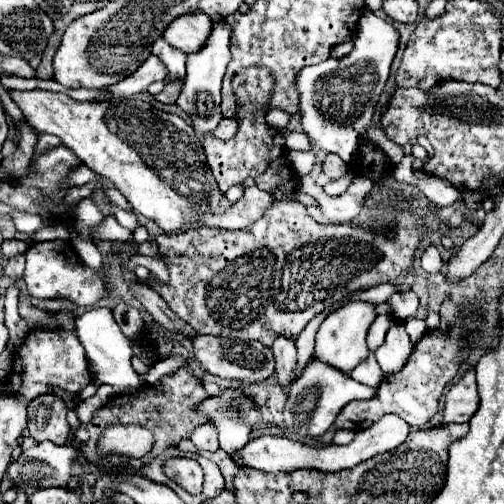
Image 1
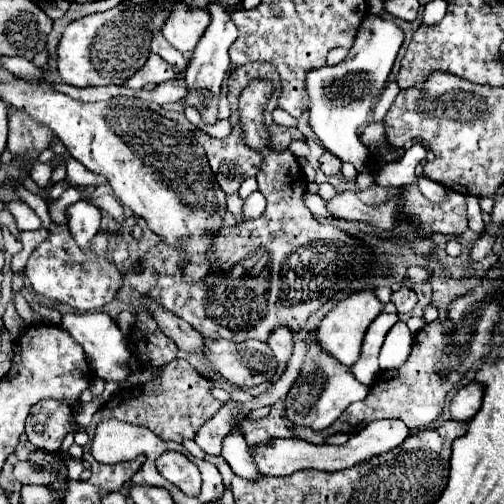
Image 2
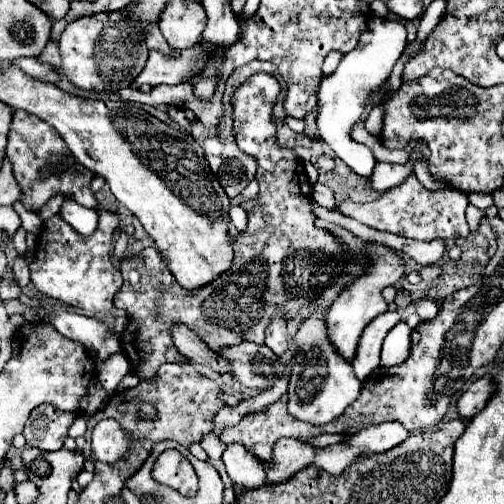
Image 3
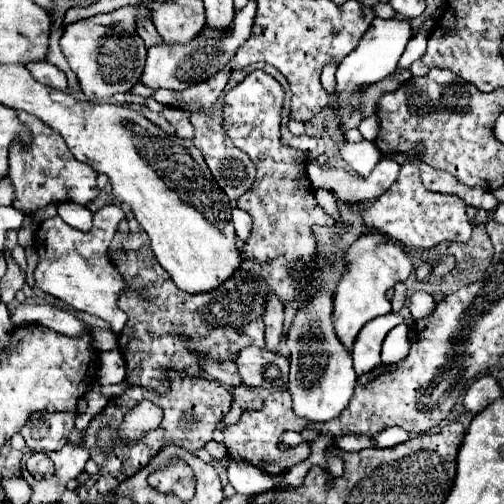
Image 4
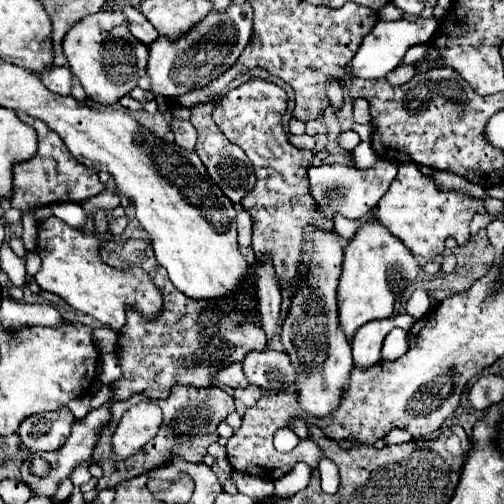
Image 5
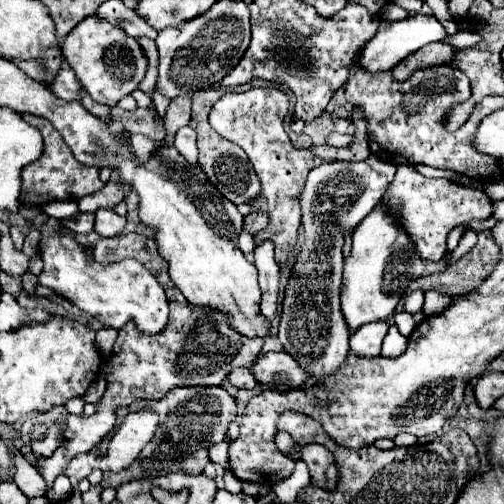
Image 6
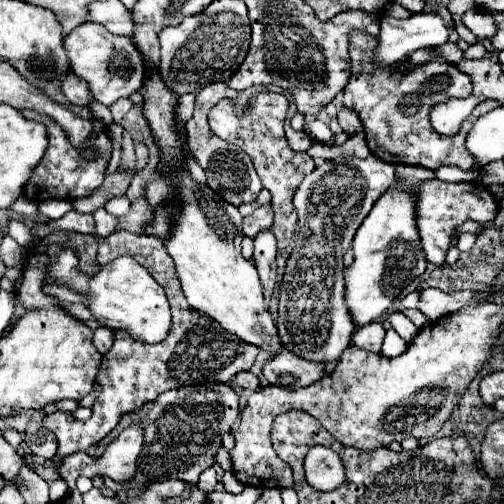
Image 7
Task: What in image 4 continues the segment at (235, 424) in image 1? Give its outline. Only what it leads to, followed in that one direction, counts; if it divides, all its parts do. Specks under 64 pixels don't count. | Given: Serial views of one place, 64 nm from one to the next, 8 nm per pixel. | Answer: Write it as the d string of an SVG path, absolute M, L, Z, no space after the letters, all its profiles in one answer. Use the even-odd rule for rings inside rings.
M228 456L228 462L230 462L228 480L236 488L238 494L244 494L244 496L252 498L252 496L258 496L262 492L274 490L272 478L268 474L260 472L258 468L254 468L252 464L234 460L232 456Z

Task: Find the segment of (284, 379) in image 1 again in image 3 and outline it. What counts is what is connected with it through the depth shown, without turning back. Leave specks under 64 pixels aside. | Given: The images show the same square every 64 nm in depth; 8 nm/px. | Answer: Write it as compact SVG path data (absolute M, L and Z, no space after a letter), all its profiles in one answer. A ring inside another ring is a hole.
M274 316L272 318L272 324L268 326L268 332L266 332L266 346L282 356L288 348L288 336L286 336L286 320L284 316Z

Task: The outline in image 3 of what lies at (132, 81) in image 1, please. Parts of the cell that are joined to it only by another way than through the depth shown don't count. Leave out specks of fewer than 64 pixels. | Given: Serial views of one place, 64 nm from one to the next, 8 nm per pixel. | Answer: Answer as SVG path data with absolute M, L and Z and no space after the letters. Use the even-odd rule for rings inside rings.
M198 42L196 46L184 52L178 52L178 50L174 52L176 52L176 60L168 60L168 56L164 56L162 52L150 50L148 62L140 72L140 76L136 78L134 86L136 84L138 86L142 84L176 86L176 84L188 82L192 76L196 76L196 72L204 72L204 42Z

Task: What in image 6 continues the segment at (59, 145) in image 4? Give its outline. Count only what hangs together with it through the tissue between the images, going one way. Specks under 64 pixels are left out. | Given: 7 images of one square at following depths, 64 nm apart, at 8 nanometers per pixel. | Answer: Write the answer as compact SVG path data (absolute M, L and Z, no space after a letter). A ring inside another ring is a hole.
M22 114L22 118L40 128L42 136L44 136L44 152L42 156L28 164L24 170L22 170L22 194L20 194L20 202L24 202L26 206L42 206L46 202L52 202L52 200L80 200L88 194L94 194L96 190L100 190L104 186L104 182L100 180L100 168L96 166L86 166L86 164L80 164L72 150L66 146L66 142L62 140L60 132L44 118L38 118L38 116L32 116L32 114Z

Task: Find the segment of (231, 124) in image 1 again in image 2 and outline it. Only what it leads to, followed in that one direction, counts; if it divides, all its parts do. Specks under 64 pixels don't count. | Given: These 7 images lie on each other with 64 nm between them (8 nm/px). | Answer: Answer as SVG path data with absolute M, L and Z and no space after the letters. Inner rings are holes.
M220 120L220 122L216 122L214 126L206 126L204 130L206 130L210 136L222 138L222 136L230 134L230 122L228 122L228 120Z

